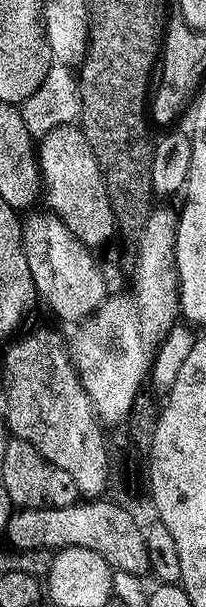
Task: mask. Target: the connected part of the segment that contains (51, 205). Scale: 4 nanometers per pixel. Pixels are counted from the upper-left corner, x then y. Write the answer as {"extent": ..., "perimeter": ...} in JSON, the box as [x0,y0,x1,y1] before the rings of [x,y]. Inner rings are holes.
{"extent":[36,124,115,247],"perimeter":[[[77,124],[58,125],[40,137],[36,145],[36,158],[38,161],[38,175],[42,181],[41,192],[46,197],[45,208],[54,213],[62,222],[64,227],[76,239],[80,239],[87,247],[100,245],[110,237],[110,232],[115,232],[115,217],[110,206],[108,191],[101,167],[97,163],[96,155],[89,146],[88,139]]]}

